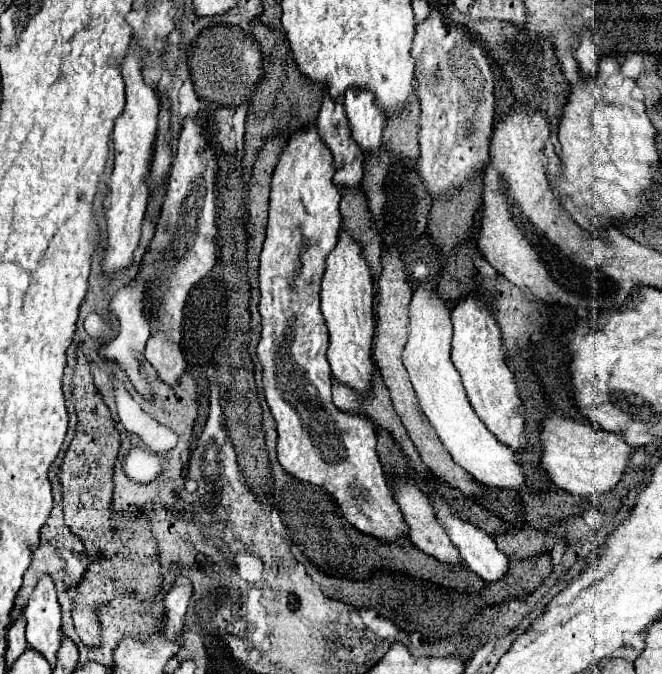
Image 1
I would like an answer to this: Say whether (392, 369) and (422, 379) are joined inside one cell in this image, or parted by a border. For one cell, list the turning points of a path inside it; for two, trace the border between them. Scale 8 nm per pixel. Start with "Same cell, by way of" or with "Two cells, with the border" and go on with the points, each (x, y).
Two cells, with the border (408, 333), (409, 339), (402, 354), (402, 360), (413, 389), (419, 398), (419, 405), (428, 419)

